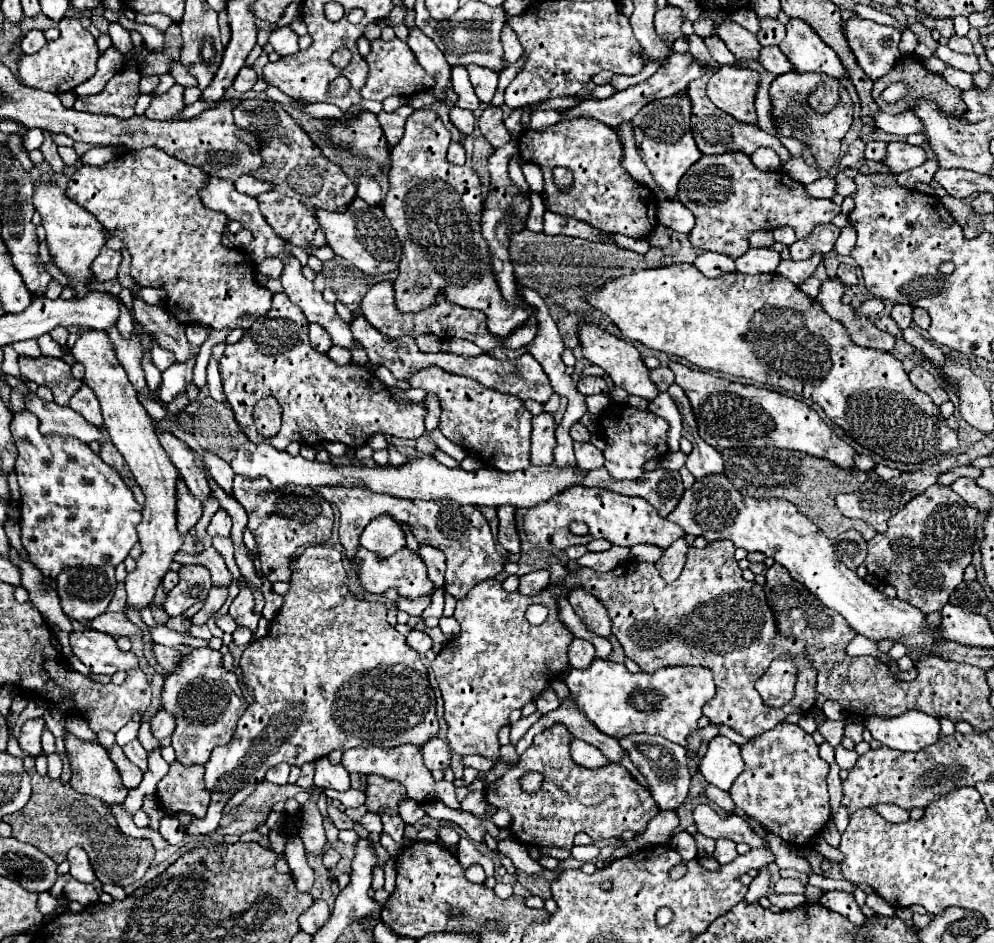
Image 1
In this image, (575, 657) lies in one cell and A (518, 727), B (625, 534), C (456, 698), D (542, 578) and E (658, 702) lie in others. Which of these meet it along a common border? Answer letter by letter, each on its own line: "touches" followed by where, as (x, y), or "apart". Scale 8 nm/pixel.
A: apart
B: apart
C: touches (566, 652)
D: apart
E: touches (584, 668)

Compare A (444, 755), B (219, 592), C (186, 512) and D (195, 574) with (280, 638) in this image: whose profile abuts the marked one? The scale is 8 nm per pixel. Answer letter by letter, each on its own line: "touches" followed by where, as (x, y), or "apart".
A: touches (427, 741)
B: apart
C: apart
D: apart

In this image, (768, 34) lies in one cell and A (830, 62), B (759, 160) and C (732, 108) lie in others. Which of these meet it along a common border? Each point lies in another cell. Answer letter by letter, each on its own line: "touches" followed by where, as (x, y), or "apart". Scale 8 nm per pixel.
A: touches (784, 35)
B: apart
C: apart

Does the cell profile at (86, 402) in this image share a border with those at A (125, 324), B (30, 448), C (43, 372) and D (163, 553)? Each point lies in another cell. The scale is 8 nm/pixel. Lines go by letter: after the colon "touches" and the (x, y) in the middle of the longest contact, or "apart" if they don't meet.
A: apart
B: apart
C: touches (74, 393)
D: touches (96, 398)

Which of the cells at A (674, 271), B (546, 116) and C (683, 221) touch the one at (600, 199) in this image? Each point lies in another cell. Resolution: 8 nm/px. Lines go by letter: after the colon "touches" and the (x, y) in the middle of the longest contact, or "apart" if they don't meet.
A: apart
B: touches (546, 127)
C: touches (655, 212)

